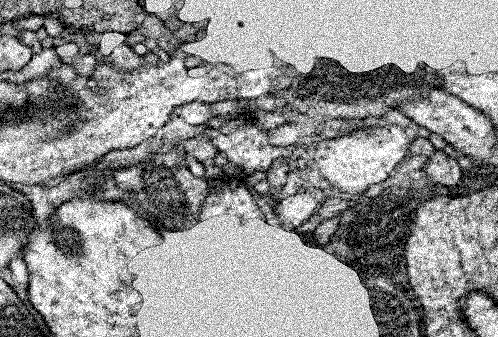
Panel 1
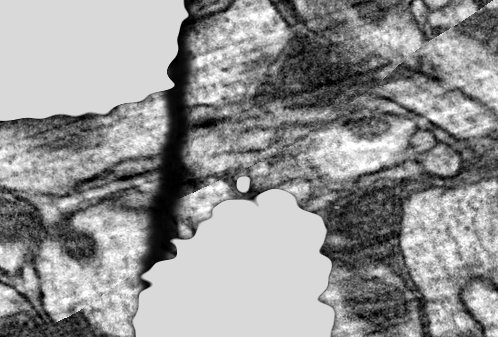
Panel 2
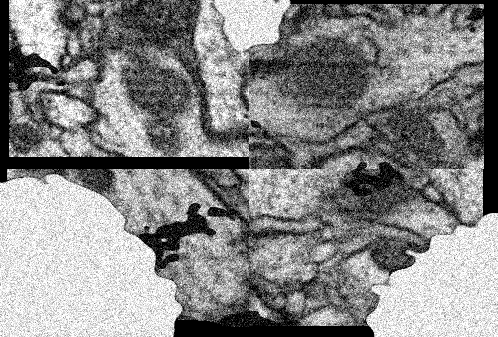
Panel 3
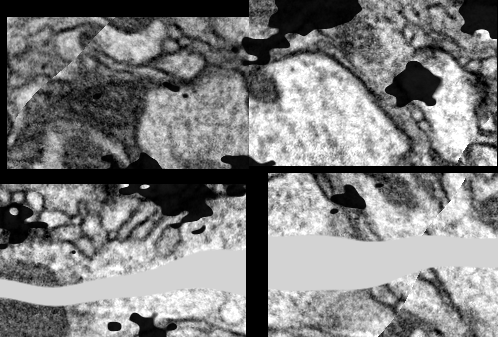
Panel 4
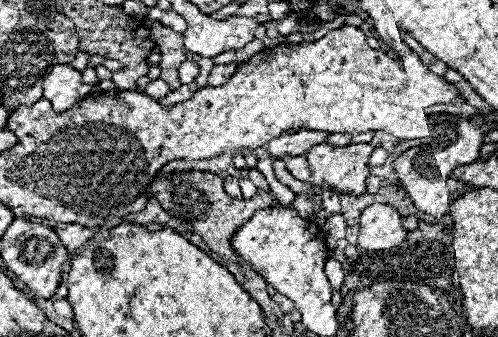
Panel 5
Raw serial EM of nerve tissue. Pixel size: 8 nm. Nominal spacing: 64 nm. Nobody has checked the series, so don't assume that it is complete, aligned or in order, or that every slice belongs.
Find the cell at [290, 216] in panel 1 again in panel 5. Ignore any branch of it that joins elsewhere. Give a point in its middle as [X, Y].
[382, 228]

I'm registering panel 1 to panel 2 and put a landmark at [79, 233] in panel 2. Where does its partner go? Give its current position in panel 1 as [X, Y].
[64, 224]

